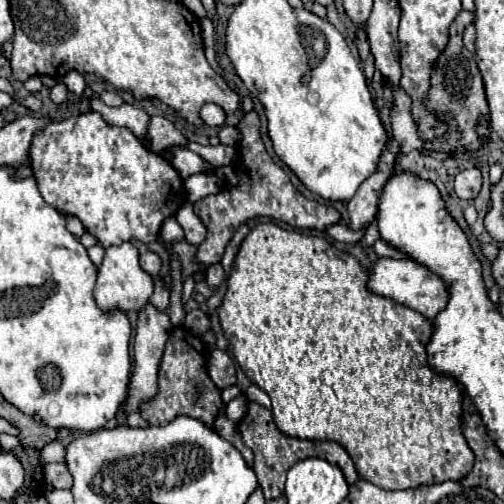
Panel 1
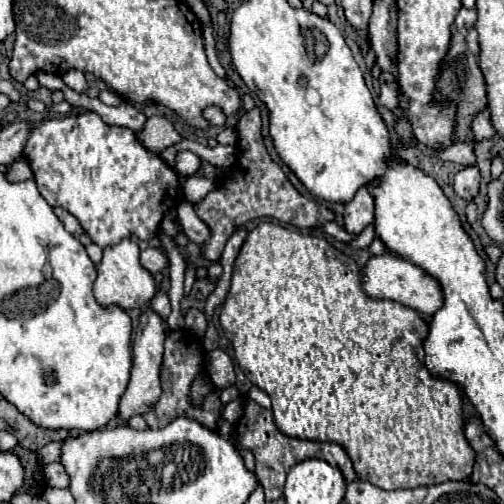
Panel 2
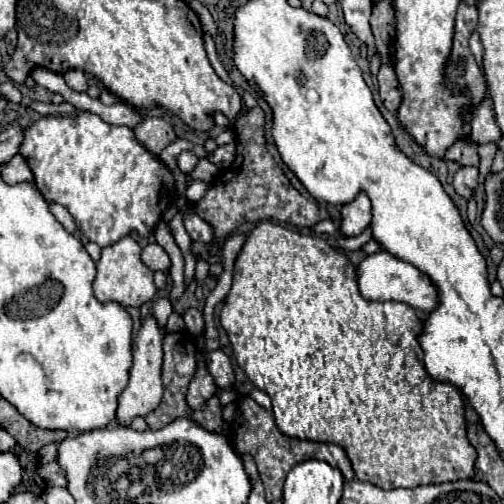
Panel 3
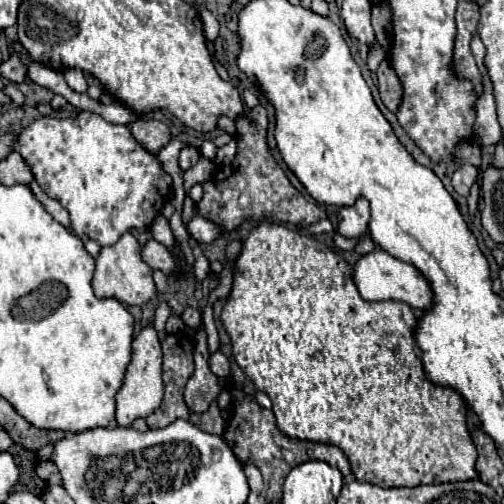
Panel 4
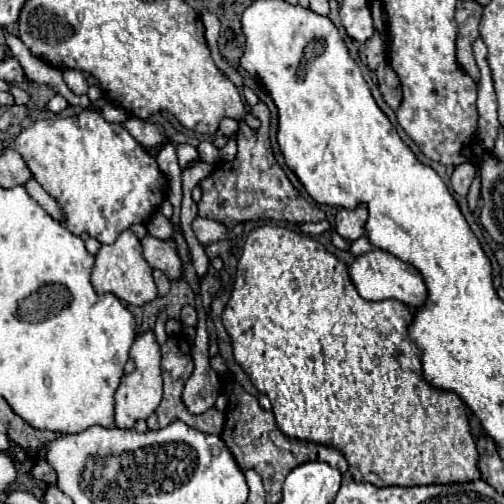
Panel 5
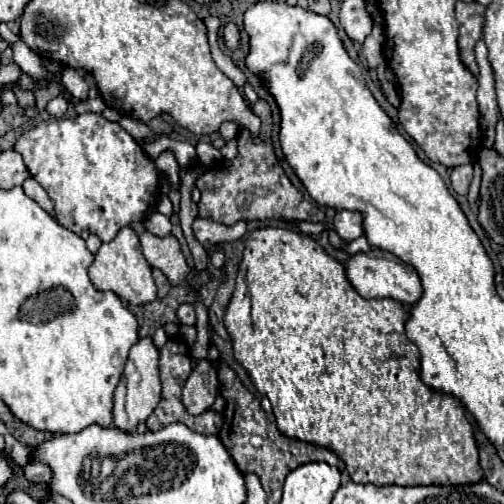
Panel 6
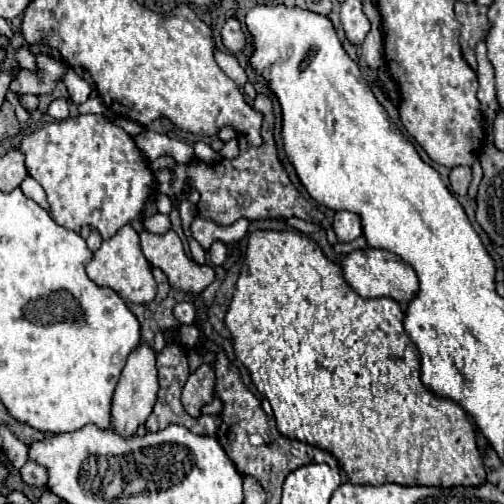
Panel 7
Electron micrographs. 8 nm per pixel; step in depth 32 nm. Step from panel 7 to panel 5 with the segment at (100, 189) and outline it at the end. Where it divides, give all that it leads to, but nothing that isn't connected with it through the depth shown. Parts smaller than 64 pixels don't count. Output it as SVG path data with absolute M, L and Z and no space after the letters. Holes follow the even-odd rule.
M84 110L74 118L36 120L30 128L20 132L12 148L22 154L34 180L66 212L68 218L64 226L76 236L86 232L100 244L114 244L120 232L128 230L130 226L148 224L170 192L170 180L164 172L160 172L156 158L146 152L140 144L136 144L136 140L122 124L110 124L98 112L92 110Z

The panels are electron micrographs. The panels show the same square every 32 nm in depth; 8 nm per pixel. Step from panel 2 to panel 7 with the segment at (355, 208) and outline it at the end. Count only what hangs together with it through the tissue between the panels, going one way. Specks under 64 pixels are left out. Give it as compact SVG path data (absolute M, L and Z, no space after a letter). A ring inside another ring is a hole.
M336 212L332 226L340 242L352 242L358 236L362 236L362 222L360 216L354 212Z

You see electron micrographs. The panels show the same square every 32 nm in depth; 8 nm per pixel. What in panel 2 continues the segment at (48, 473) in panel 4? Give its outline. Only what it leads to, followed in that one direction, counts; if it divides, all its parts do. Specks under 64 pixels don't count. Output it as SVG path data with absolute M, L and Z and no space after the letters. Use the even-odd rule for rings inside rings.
M60 462L44 464L44 466L42 466L42 472L44 472L44 478L46 478L48 486L54 486L54 488L68 488L68 484L70 484L68 472L64 472L64 466L62 466Z

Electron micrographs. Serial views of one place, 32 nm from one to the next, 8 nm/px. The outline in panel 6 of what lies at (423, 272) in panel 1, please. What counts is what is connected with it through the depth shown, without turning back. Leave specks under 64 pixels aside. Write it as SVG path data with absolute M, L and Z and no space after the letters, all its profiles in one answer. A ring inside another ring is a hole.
M372 248L368 252L352 256L350 262L346 264L346 276L348 276L350 284L354 284L356 292L366 300L392 298L392 300L398 300L406 306L412 306L424 294L418 272L410 264L404 264L398 256L394 256L390 252L384 252L380 248Z

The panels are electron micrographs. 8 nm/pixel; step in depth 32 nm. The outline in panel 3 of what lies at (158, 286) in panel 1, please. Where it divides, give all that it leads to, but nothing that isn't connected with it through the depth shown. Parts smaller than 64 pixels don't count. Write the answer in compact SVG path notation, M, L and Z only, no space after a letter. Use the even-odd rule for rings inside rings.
M158 298L156 302L154 302L154 316L156 316L156 320L158 320L158 324L160 326L164 326L166 324L166 320L168 320L168 316L170 316L170 312L172 312L172 304L170 304L170 300L168 298Z

